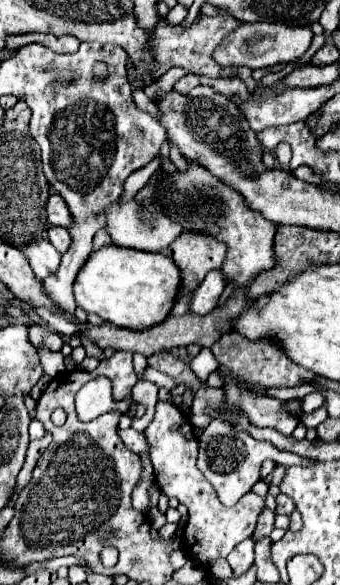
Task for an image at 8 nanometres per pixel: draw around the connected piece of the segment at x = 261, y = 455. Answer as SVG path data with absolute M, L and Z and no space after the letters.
M215 418L205 428L205 432L199 438L199 460L197 460L197 468L213 484L219 500L225 506L237 504L239 498L253 488L253 484L259 480L261 462L267 460L267 458L271 458L271 460L275 460L275 462L279 462L283 466L305 466L305 464L311 464L313 462L313 460L301 458L301 456L297 456L293 452L277 450L267 440L255 440L245 430L237 430L235 426L231 426L229 422L221 420L221 418Z

